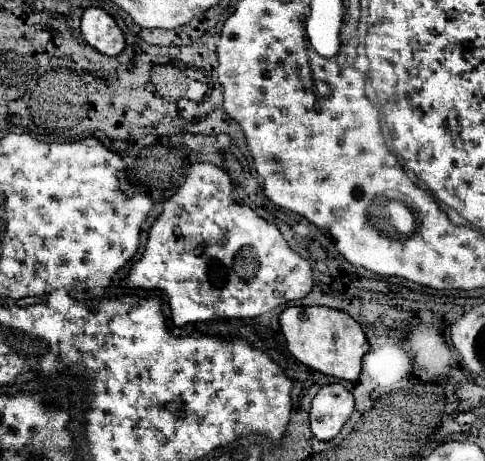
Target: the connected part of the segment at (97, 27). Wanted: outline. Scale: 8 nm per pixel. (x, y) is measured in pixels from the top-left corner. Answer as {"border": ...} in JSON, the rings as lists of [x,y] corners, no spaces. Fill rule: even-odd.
{"border":[[[87,8],[81,18],[81,32],[85,40],[101,54],[117,56],[125,48],[123,32],[117,22],[101,8]]]}

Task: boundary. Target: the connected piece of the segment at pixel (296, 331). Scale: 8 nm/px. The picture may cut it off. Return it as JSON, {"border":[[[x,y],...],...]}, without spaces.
{"border":[[[293,306],[283,310],[279,322],[287,348],[299,362],[341,380],[355,382],[359,378],[361,358],[369,350],[369,344],[365,332],[349,314],[327,306]]]}

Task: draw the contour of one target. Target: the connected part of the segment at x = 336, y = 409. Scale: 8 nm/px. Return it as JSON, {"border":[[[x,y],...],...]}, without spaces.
{"border":[[[343,384],[323,386],[311,404],[311,432],[317,440],[333,440],[355,410],[353,394]]]}

